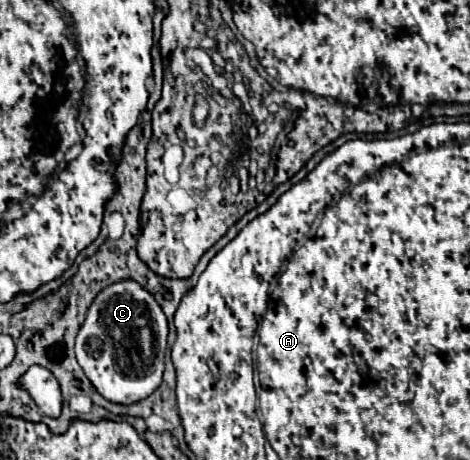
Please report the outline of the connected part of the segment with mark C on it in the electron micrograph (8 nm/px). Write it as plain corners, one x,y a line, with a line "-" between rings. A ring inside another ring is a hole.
115,281
101,289
75,339
77,363
93,387
113,403
135,403
151,395
163,377
167,347
167,317
155,297
137,281

